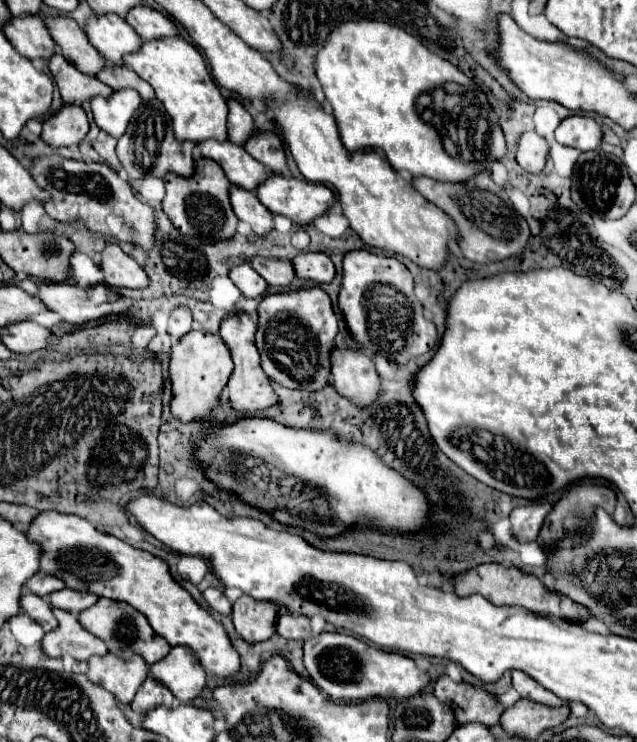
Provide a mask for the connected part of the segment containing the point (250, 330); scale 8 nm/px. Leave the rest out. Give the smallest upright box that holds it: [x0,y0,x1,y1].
[219,313,279,413]

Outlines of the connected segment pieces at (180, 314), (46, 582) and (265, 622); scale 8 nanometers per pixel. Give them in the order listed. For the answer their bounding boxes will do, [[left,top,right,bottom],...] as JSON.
[[167,307,191,341],[25,571,65,597],[233,595,279,641]]

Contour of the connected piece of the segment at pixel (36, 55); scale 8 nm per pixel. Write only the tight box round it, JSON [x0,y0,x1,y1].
[3,17,55,59]

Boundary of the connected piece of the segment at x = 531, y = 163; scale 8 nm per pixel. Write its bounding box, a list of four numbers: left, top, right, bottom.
[517,133,549,173]

